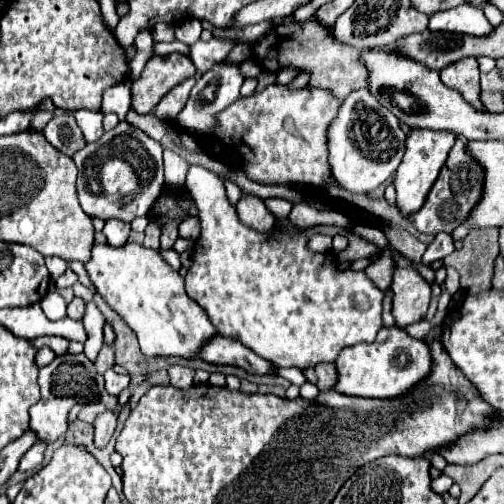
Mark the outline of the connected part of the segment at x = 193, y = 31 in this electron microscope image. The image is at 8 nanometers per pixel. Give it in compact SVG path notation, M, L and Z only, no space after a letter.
M189 17L189 19L183 19L179 25L175 25L175 39L183 41L185 45L191 45L199 39L201 31L203 31L203 27L201 27L199 19Z

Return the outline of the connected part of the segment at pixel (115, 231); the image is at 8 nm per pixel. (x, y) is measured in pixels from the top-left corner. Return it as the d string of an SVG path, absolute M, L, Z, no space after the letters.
M107 219L105 221L105 227L103 227L103 233L107 237L107 243L113 245L113 247L121 247L127 241L129 231L131 231L129 223L119 221L119 219Z

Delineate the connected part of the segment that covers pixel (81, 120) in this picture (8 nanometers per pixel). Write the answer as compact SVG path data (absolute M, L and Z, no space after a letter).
M77 109L77 111L73 111L73 115L75 115L77 125L81 127L87 143L93 143L95 139L99 139L105 133L105 129L103 129L103 113L101 111Z

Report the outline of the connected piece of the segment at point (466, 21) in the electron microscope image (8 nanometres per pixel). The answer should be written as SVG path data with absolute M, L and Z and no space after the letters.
M469 3L433 13L429 17L429 31L451 31L483 37L493 29L493 25L483 15L483 9L473 7Z

